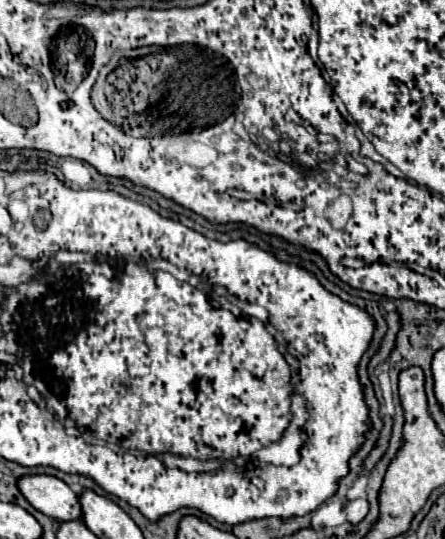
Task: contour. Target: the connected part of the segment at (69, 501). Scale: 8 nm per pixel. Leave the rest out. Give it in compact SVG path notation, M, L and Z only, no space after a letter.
M29 475L19 479L25 499L43 515L55 521L79 521L83 509L79 497L69 489L67 483L51 475Z

